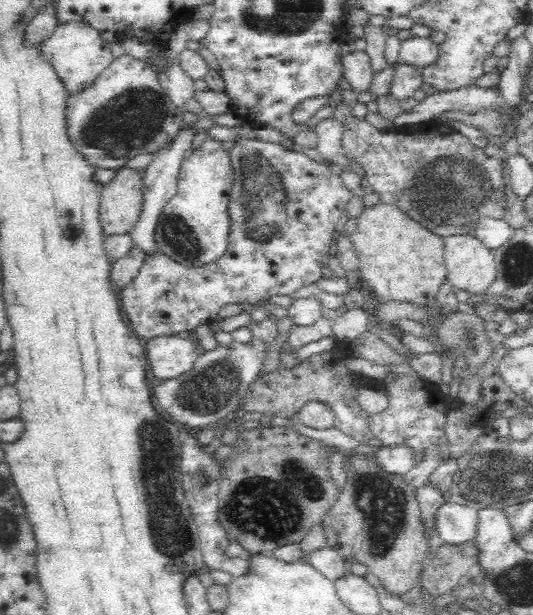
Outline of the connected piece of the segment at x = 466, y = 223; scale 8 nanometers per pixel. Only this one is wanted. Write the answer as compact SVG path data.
M326 96L305 99L292 110L292 119L296 122L308 121L317 108L334 105L334 116L344 126L341 140L343 153L349 162L356 161L362 165L369 185L372 185L374 193L380 195L380 202L400 208L421 226L442 237L458 233L474 236L473 228L482 217L492 216L494 219L500 219L505 216L508 191L504 190L503 171L498 156L488 156L483 149L476 148L464 135L445 123L430 121L380 130L364 118L358 119L354 116L350 105L342 101L336 104L329 102L330 97Z

